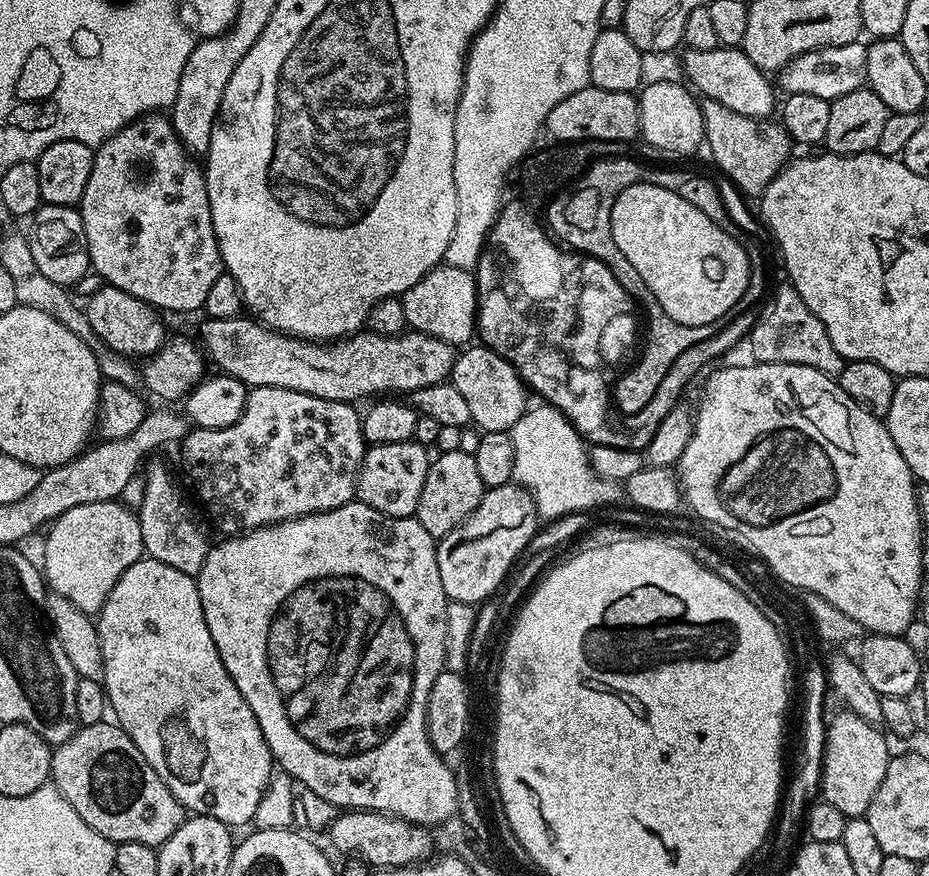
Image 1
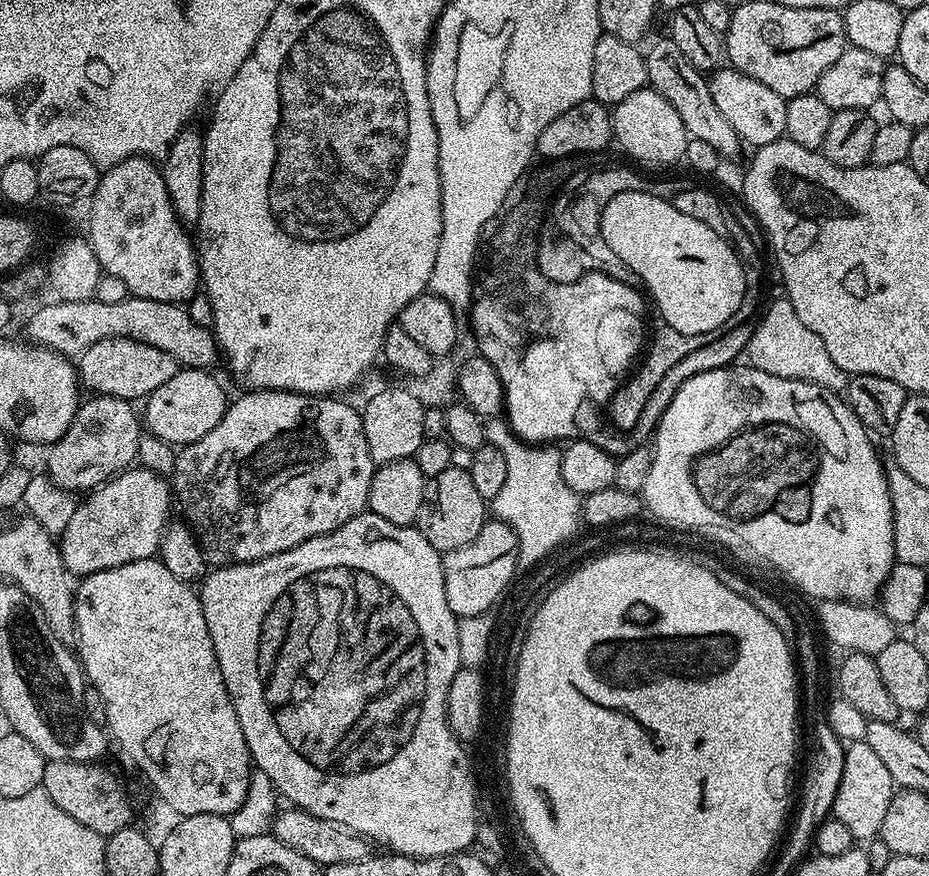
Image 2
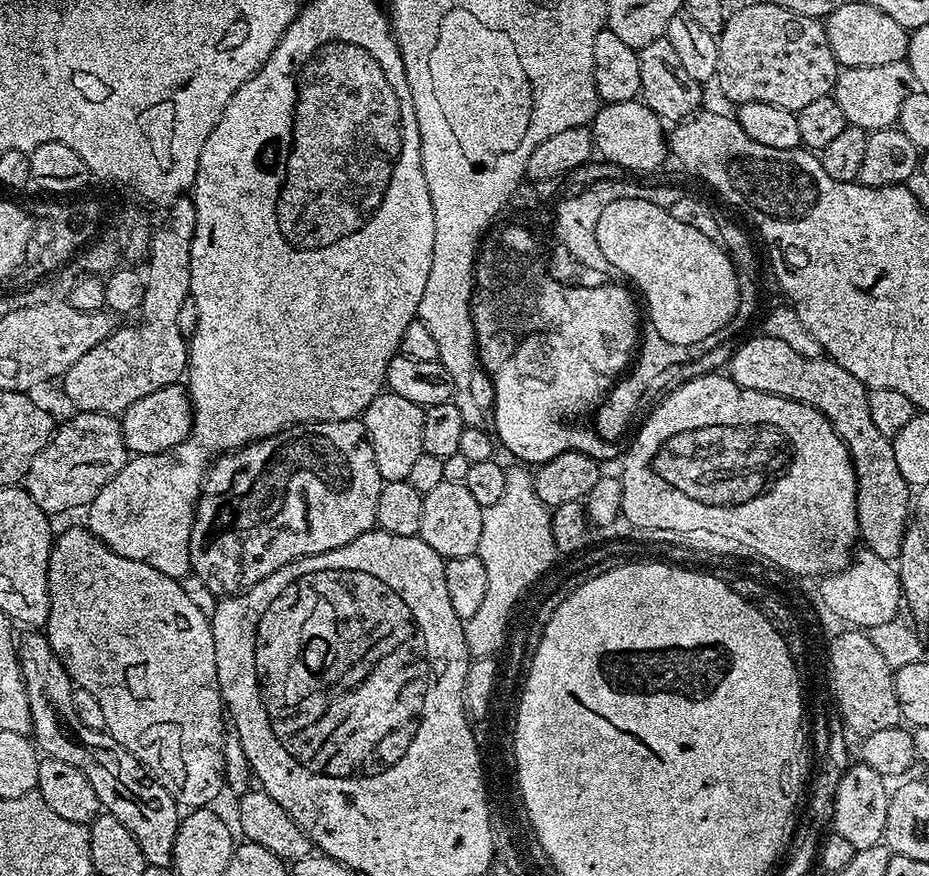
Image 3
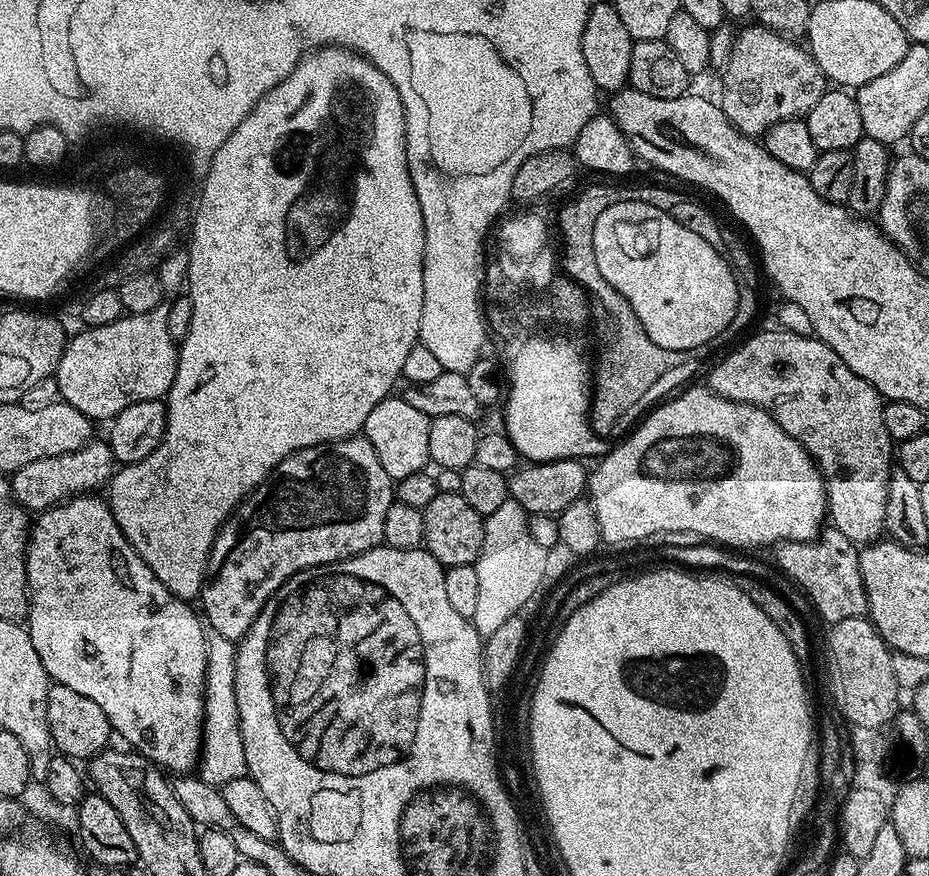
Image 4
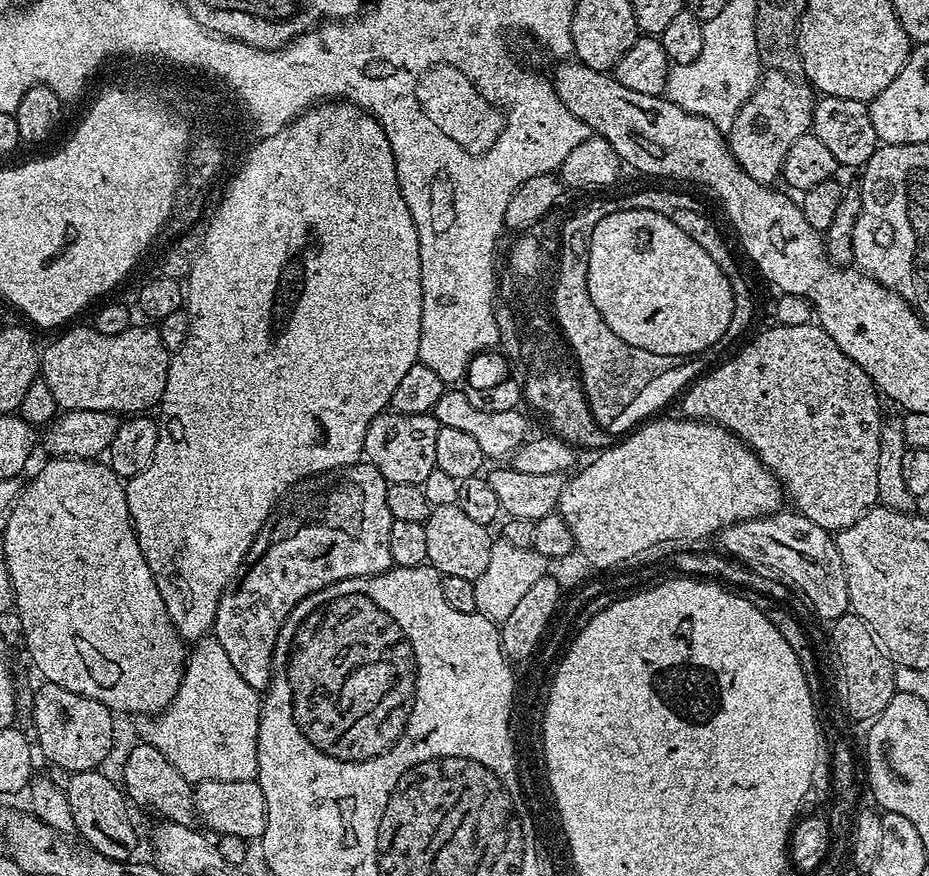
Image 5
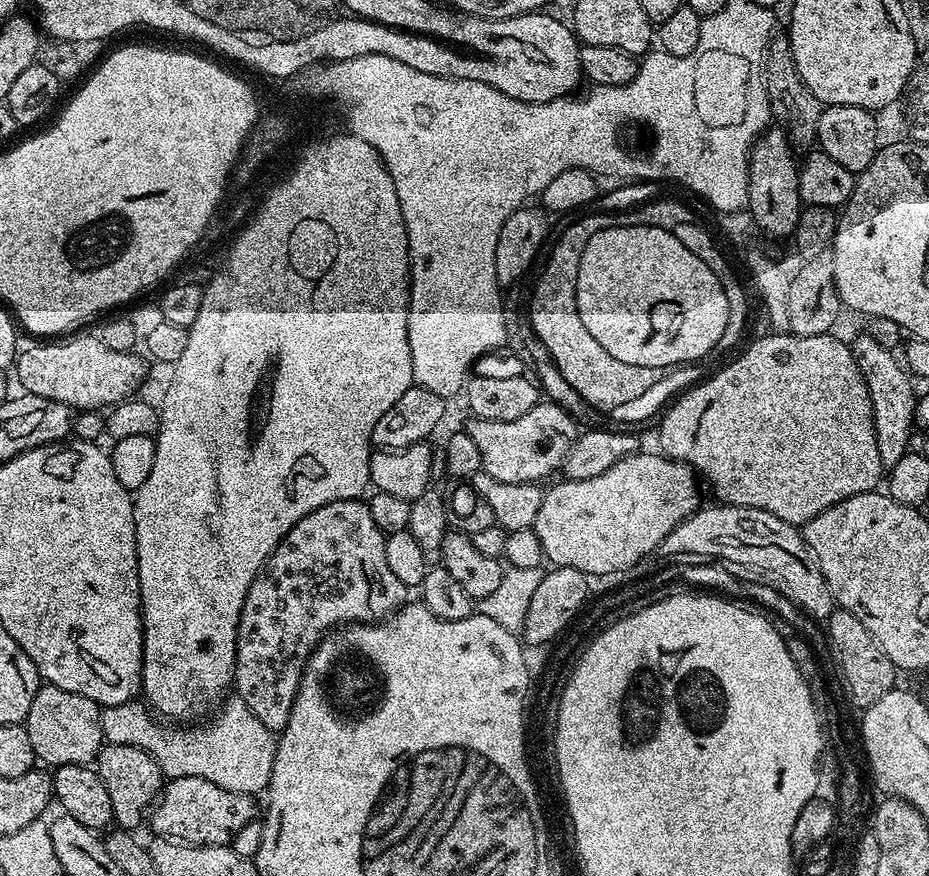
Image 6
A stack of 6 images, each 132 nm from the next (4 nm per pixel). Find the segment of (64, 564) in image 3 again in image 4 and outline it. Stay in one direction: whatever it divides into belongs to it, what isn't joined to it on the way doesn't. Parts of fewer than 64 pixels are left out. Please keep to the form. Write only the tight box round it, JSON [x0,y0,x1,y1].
[26,494,208,774]

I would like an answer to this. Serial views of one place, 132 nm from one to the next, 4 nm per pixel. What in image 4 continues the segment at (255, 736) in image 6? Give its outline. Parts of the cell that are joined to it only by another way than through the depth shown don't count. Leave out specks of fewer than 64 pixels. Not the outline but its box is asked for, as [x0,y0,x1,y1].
[198,631,246,786]

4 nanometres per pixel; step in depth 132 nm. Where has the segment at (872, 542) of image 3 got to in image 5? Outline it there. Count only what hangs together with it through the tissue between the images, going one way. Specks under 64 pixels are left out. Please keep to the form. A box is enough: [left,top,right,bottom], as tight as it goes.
[683,322,882,534]

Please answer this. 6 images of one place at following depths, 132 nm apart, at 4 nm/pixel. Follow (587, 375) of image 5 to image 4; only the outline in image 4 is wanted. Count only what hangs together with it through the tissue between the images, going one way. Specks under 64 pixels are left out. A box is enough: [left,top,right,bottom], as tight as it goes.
[560,188,690,438]

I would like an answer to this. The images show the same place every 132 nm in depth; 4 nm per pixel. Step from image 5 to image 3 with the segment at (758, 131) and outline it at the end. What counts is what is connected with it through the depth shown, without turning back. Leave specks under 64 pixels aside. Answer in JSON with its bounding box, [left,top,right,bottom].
[715,2,838,113]

